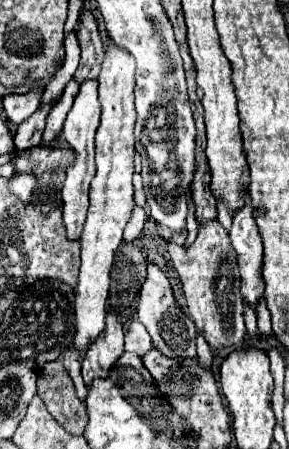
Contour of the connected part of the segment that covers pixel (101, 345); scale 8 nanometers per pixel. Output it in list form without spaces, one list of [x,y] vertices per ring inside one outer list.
[[[108,311],[106,315],[106,329],[98,339],[88,347],[84,359],[82,359],[82,377],[84,383],[90,387],[90,383],[98,377],[106,379],[108,371],[114,369],[114,363],[124,353],[124,335],[122,325],[118,323],[118,315],[114,311]]]

